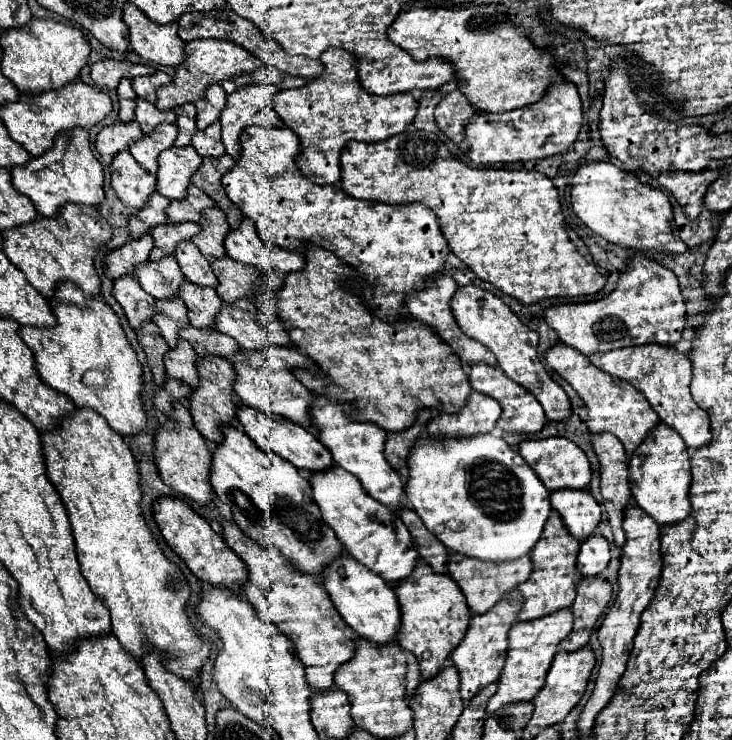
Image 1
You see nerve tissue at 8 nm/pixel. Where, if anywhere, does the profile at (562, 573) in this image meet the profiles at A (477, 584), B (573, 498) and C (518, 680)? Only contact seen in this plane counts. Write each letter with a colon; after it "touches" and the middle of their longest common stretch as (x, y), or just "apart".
A: touches (530, 574)
B: touches (565, 527)
C: touches (543, 616)

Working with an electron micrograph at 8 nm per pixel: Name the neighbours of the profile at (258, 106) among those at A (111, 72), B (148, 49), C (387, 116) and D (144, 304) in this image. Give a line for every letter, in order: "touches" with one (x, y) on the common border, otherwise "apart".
A: apart
B: apart
C: touches (275, 109)
D: apart

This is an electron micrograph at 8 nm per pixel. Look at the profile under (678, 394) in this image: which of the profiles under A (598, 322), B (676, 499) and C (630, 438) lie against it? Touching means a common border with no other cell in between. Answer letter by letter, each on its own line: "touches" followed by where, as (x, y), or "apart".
A: touches (632, 345)
B: touches (677, 434)
C: touches (627, 382)

